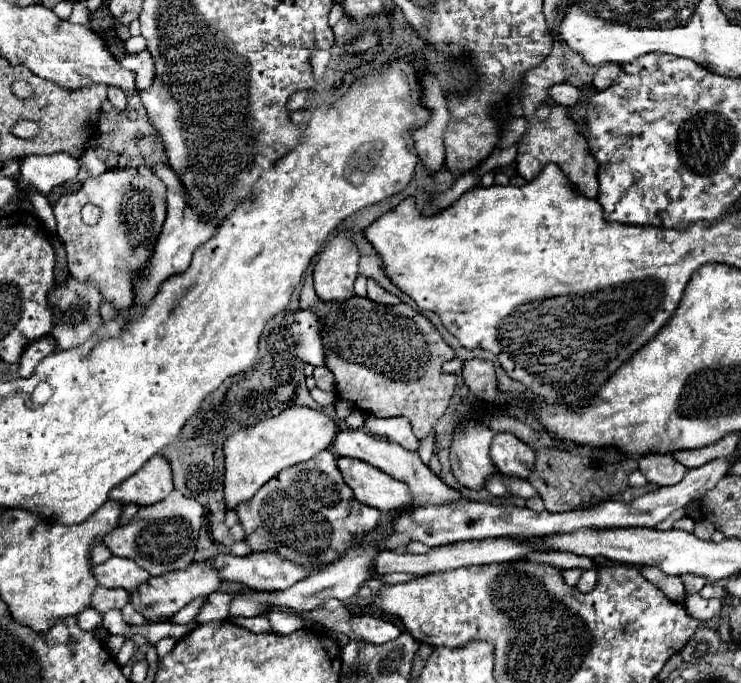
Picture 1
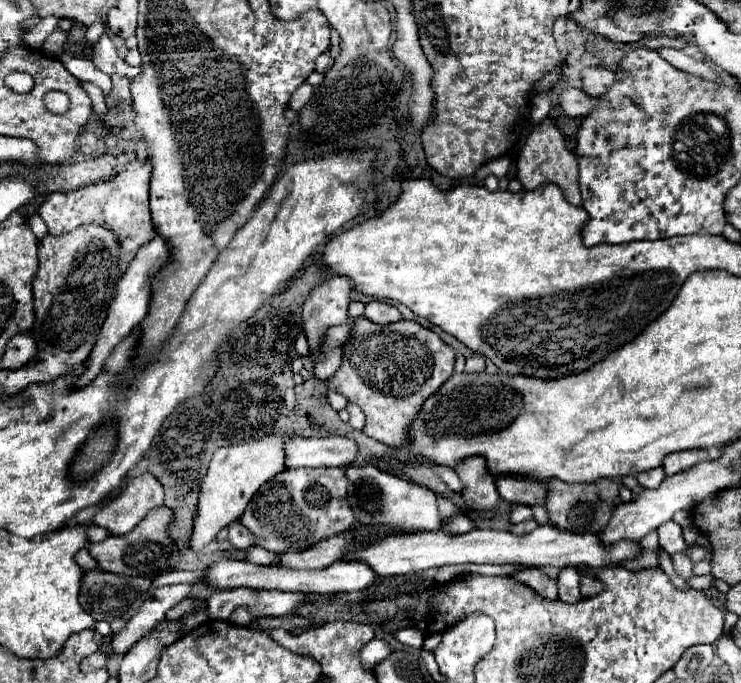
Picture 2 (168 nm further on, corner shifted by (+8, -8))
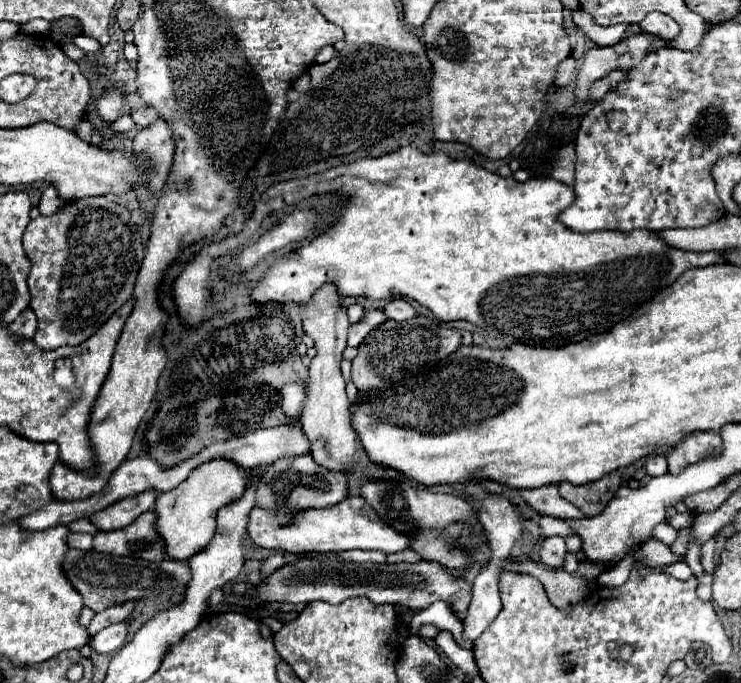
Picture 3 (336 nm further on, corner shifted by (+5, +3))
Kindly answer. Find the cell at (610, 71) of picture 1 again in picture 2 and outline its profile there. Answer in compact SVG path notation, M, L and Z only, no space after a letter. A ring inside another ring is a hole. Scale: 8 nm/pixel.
M586 66L582 70L582 90L590 96L602 96L616 80L616 74L604 66Z

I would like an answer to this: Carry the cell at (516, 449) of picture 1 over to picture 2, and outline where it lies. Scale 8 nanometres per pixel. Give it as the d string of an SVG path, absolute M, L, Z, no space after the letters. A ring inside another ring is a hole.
M498 476L496 486L500 496L510 504L524 504L524 506L536 506L546 502L546 484L528 480L528 478L514 478L514 476Z

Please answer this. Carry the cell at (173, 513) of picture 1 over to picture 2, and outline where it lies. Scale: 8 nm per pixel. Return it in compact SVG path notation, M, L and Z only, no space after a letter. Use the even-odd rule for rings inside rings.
M166 506L154 508L140 520L140 524L132 532L124 536L108 536L104 542L98 544L88 544L88 550L92 558L98 562L98 568L106 572L116 572L124 576L144 576L154 580L156 576L174 570L180 560L180 552L174 540L168 536L172 516L174 514Z

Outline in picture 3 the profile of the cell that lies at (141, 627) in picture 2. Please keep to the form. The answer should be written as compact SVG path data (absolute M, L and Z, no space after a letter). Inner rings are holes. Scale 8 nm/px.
M127 619L121 623L109 625L103 631L99 631L97 635L91 635L89 645L97 653L117 653L127 643L129 629L131 629L131 621L127 621Z

